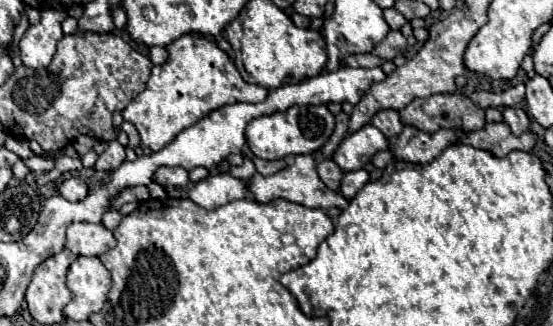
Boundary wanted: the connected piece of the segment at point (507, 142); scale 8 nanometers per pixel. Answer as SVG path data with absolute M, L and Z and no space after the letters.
M485 124L479 132L469 132L463 138L457 140L457 144L469 144L473 148L481 148L497 158L507 156L513 150L525 150L529 152L535 146L535 136L531 132L525 132L523 136L513 136L507 124Z

